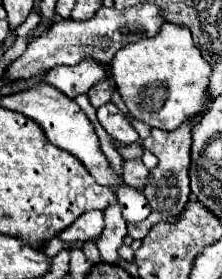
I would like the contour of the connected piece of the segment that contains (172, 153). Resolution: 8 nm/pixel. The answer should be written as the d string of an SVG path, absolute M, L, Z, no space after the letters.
M194 118L186 124L182 124L180 128L172 130L172 132L164 132L164 130L152 130L152 134L144 140L144 148L150 150L152 154L158 156L158 166L150 170L150 176L148 176L148 184L144 188L144 196L152 208L150 216L142 222L130 222L128 224L128 234L134 238L134 240L142 240L148 230L164 220L162 214L172 214L176 216L178 212L182 212L186 200L188 200L188 194L190 194L190 178L188 178L188 166L190 166L190 144L192 144L192 138L190 138L190 130L192 126L198 122L200 118Z

